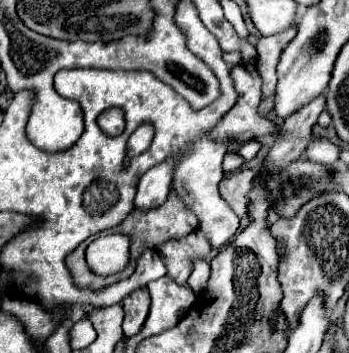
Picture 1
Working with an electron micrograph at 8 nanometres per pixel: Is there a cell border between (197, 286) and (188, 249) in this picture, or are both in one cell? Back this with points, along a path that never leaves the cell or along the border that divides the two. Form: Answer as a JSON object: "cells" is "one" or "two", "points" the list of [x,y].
{"cells":"two","points":[[188,286],[189,277],[193,272],[193,263],[197,259],[207,257]]}

